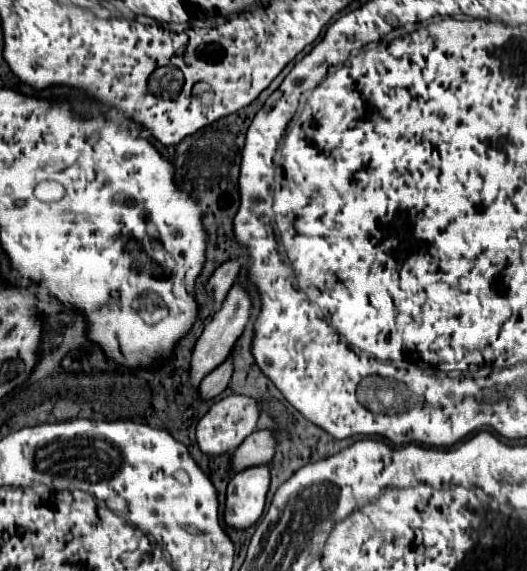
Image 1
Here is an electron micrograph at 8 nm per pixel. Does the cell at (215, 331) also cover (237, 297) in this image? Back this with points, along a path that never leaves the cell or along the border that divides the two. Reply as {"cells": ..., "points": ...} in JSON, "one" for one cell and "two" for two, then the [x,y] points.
{"cells":"one","points":[[225,313]]}

